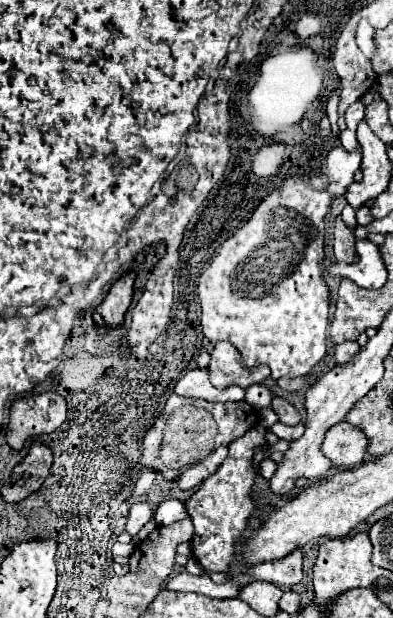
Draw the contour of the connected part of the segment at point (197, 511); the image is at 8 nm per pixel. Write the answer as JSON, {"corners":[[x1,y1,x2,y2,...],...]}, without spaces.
{"corners":[[258,425,246,431,242,439,232,441,228,445,228,457,218,467,218,471,210,475,200,485,200,489,184,503,196,529,194,539,192,539,192,545,194,545,192,555,202,563,202,567,206,567,206,575,221,571,228,572,230,561,234,561,236,543,242,539,248,527,246,519,254,511,250,491,258,475,258,469,252,469,252,457,254,457,254,447,266,443,264,435,266,435,266,429]]}

